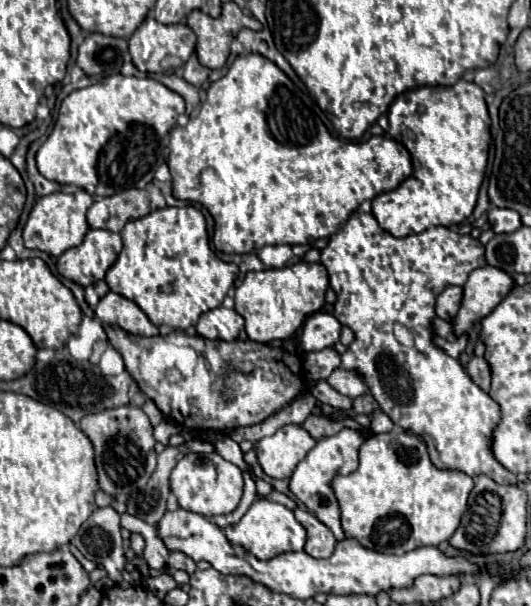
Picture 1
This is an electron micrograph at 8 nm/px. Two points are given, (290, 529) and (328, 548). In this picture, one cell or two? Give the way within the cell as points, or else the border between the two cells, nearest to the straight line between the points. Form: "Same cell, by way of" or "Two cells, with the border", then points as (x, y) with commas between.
Two cells, with the border (293, 511), (296, 520), (298, 520), (298, 522), (302, 524), (302, 526), (306, 529), (307, 532), (306, 543), (303, 551)

